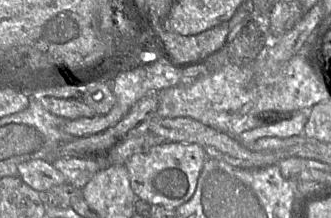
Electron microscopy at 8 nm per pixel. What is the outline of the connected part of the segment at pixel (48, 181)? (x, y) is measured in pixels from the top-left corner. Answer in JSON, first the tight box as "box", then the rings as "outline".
{"box":[19,159,66,193],"outline":[[[33,159],[19,164],[19,177],[39,193],[47,192],[52,187],[66,183],[64,176],[53,163]]]}

